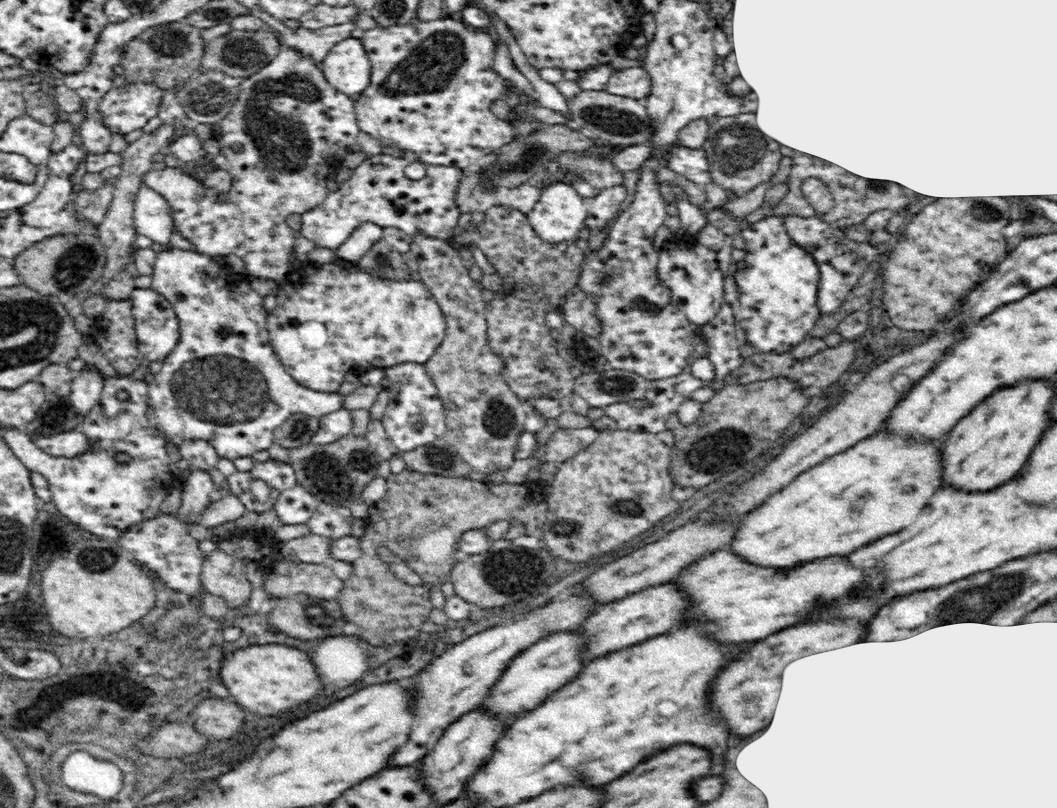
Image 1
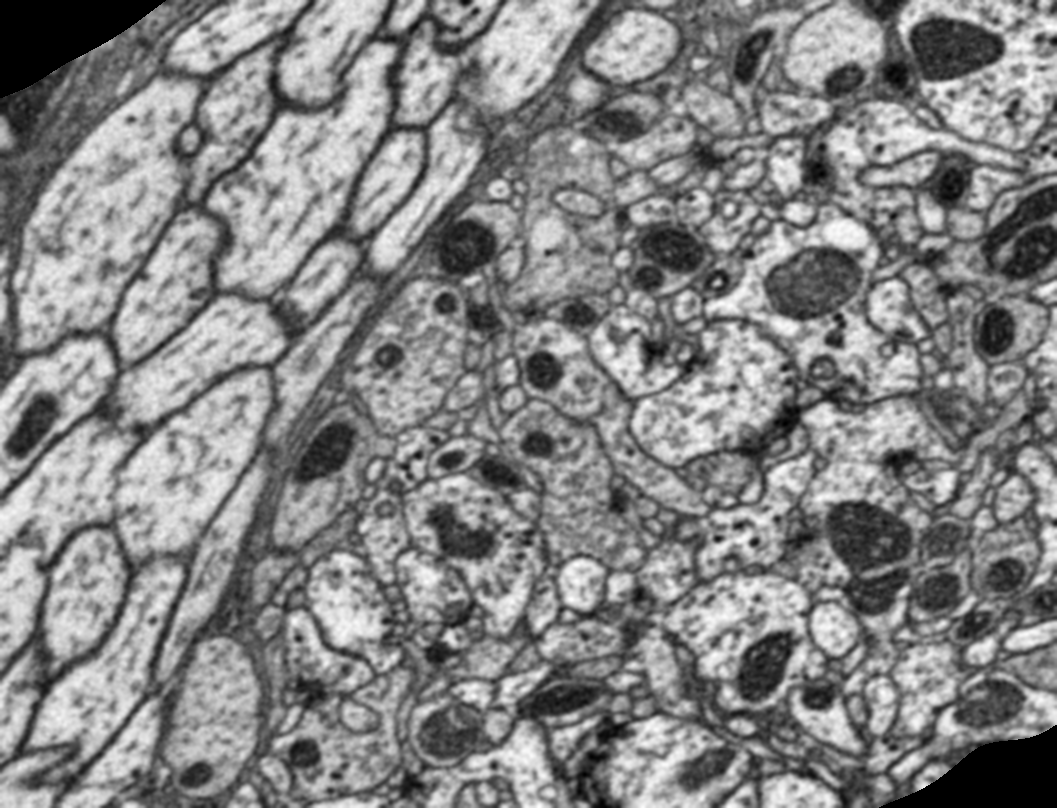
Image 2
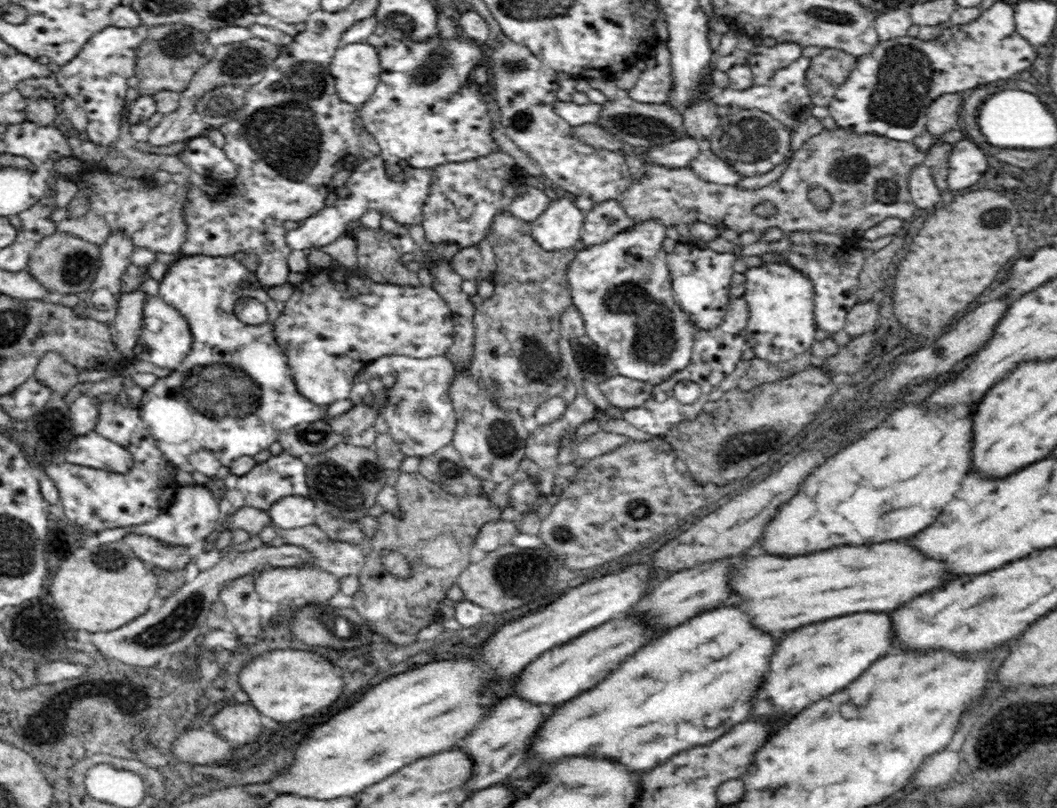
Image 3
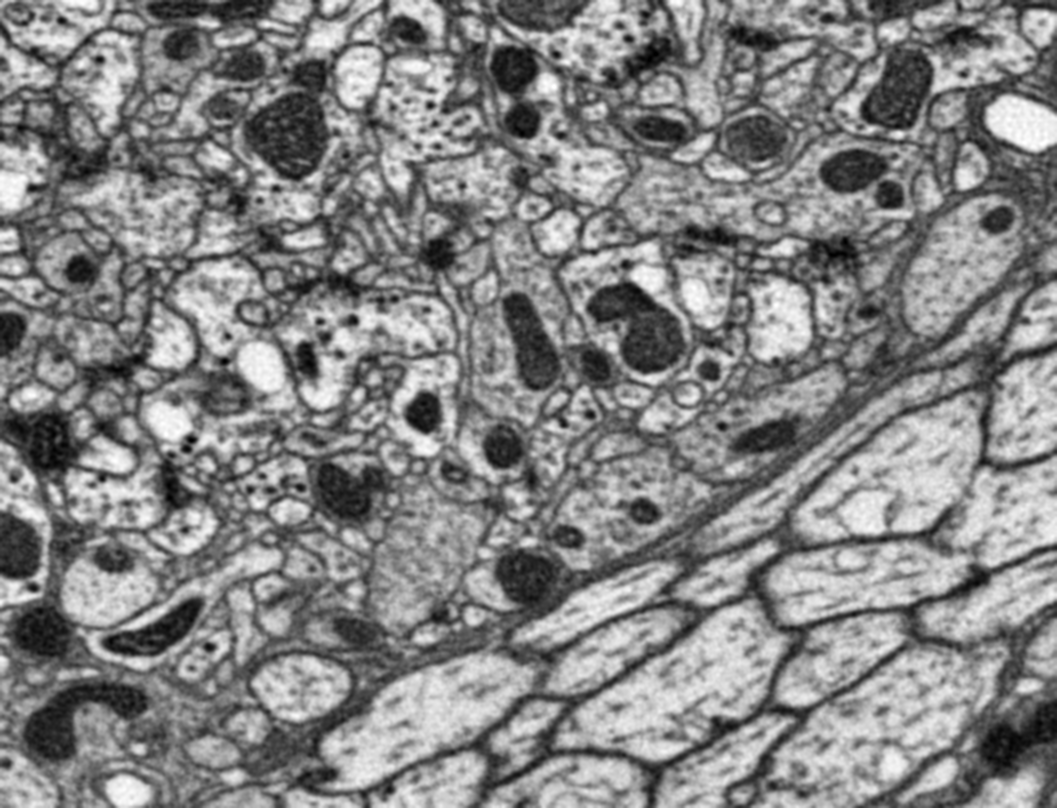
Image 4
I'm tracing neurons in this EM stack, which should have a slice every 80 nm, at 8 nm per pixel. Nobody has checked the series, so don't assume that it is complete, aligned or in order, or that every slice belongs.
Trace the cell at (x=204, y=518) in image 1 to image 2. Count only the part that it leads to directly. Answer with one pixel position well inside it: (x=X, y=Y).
(x=748, y=175)

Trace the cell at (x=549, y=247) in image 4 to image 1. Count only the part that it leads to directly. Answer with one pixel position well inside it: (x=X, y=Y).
(x=561, y=213)

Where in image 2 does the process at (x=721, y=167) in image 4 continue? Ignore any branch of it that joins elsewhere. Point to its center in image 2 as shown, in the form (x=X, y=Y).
(x=479, y=694)

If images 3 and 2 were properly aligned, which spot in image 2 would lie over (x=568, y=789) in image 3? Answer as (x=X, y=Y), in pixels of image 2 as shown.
(x=326, y=74)

